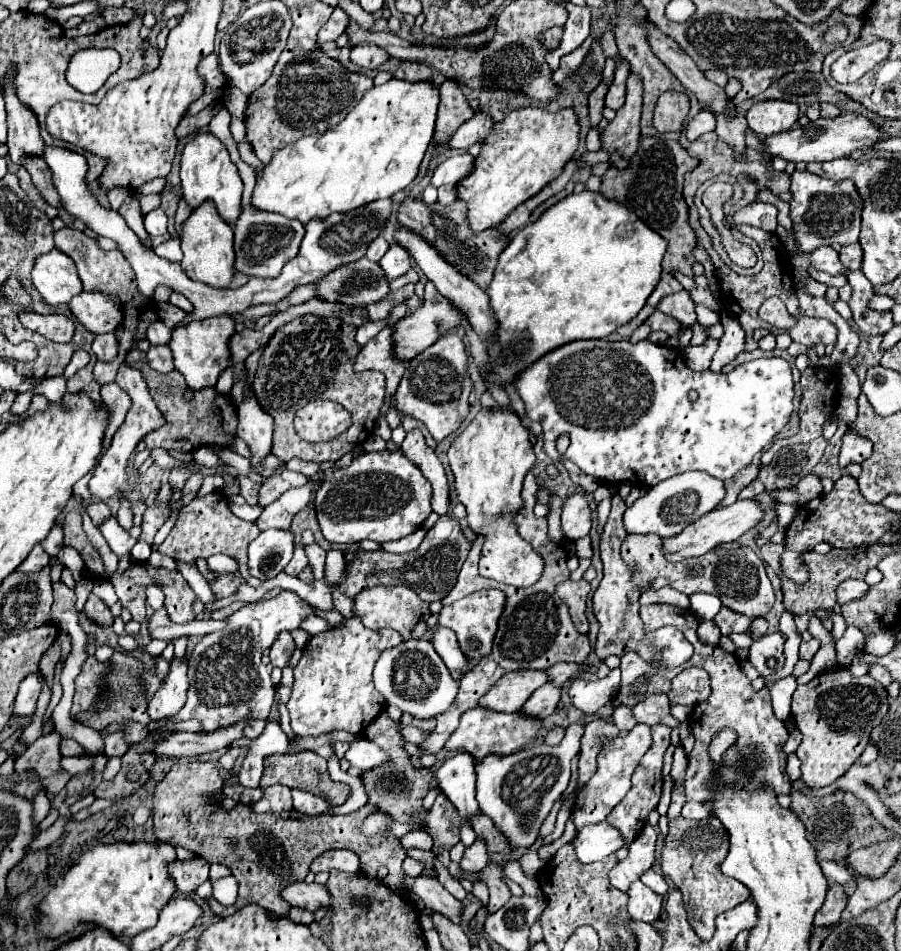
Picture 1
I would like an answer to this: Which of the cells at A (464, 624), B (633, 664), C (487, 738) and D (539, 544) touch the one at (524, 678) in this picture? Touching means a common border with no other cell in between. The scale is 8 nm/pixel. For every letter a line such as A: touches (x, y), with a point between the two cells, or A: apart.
A: apart
B: apart
C: touches (498, 710)
D: touches (505, 674)

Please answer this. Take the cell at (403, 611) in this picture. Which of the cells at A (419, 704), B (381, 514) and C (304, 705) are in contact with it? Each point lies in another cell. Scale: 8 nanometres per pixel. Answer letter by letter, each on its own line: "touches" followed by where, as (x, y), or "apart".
A: touches (411, 639)
B: apart
C: touches (379, 629)

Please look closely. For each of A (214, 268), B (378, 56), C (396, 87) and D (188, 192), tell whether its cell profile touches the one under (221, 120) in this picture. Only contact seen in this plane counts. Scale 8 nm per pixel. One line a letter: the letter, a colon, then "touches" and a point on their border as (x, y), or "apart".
A: touches (233, 249)
B: apart
C: touches (270, 211)
D: touches (237, 170)

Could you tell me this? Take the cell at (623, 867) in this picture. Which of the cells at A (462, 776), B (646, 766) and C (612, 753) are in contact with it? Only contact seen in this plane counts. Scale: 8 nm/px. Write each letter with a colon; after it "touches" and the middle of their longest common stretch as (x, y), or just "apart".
A: apart
B: touches (638, 834)
C: apart

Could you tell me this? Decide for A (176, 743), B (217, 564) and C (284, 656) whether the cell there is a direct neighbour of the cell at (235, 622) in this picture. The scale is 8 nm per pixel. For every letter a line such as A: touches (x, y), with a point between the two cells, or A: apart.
A: touches (229, 725)
B: apart
C: touches (277, 637)

